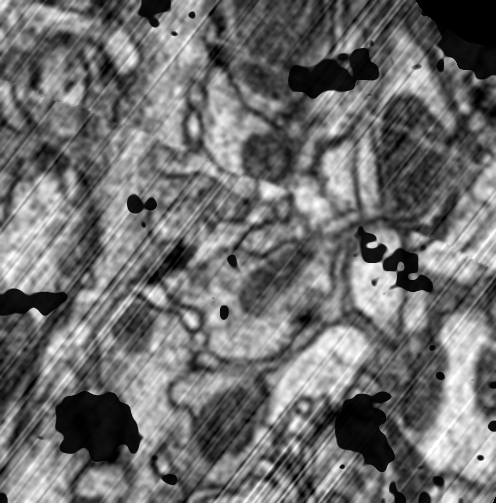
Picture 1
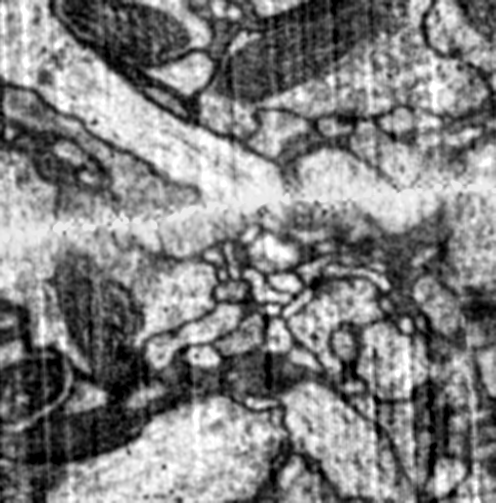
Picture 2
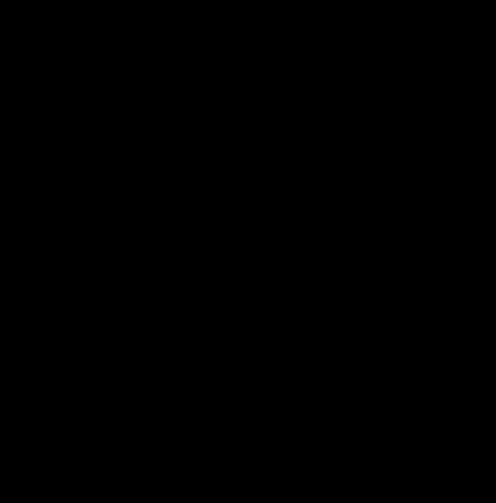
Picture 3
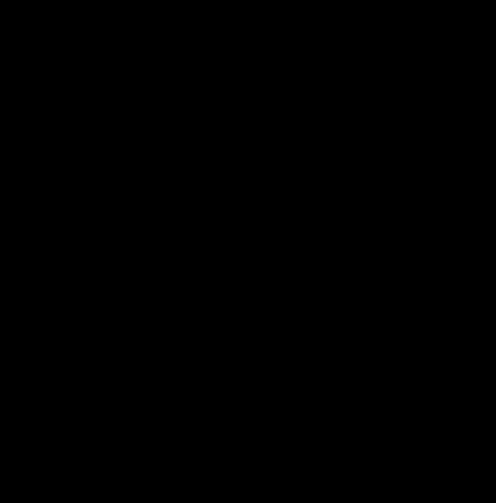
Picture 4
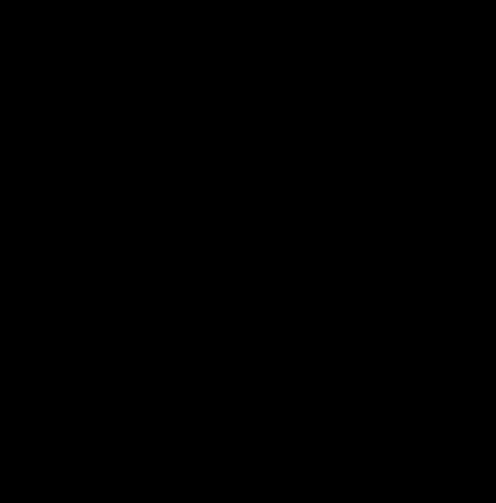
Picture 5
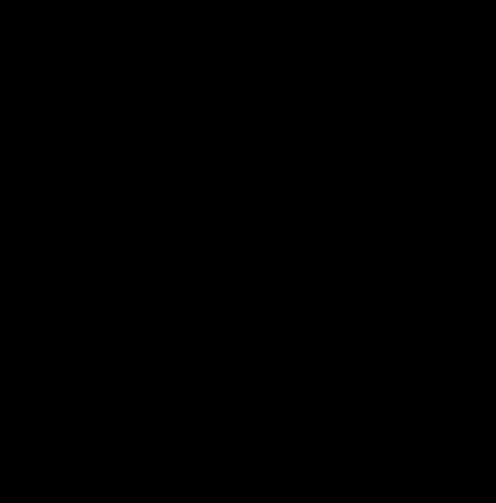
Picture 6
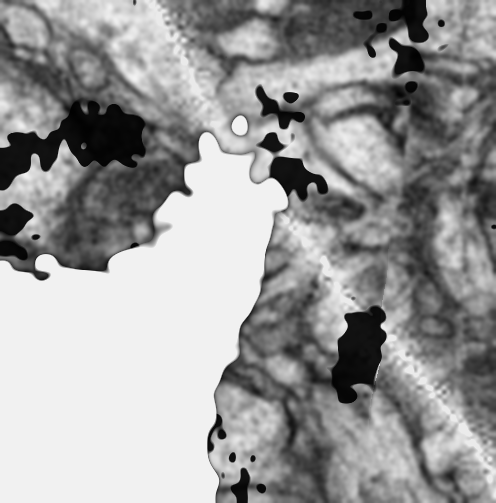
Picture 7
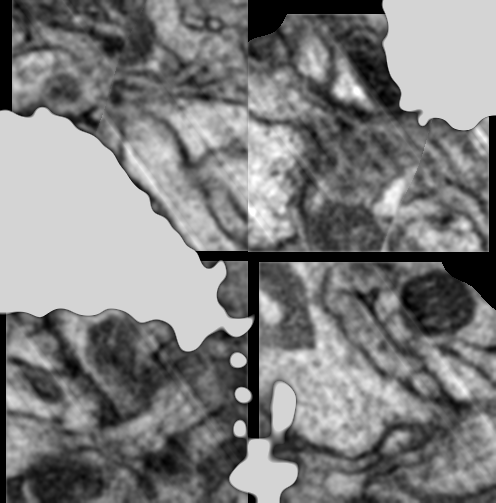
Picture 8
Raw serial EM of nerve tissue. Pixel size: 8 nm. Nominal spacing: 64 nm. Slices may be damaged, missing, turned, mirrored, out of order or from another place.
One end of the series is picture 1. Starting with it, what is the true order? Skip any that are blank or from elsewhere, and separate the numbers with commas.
1, 8, 7, 2

